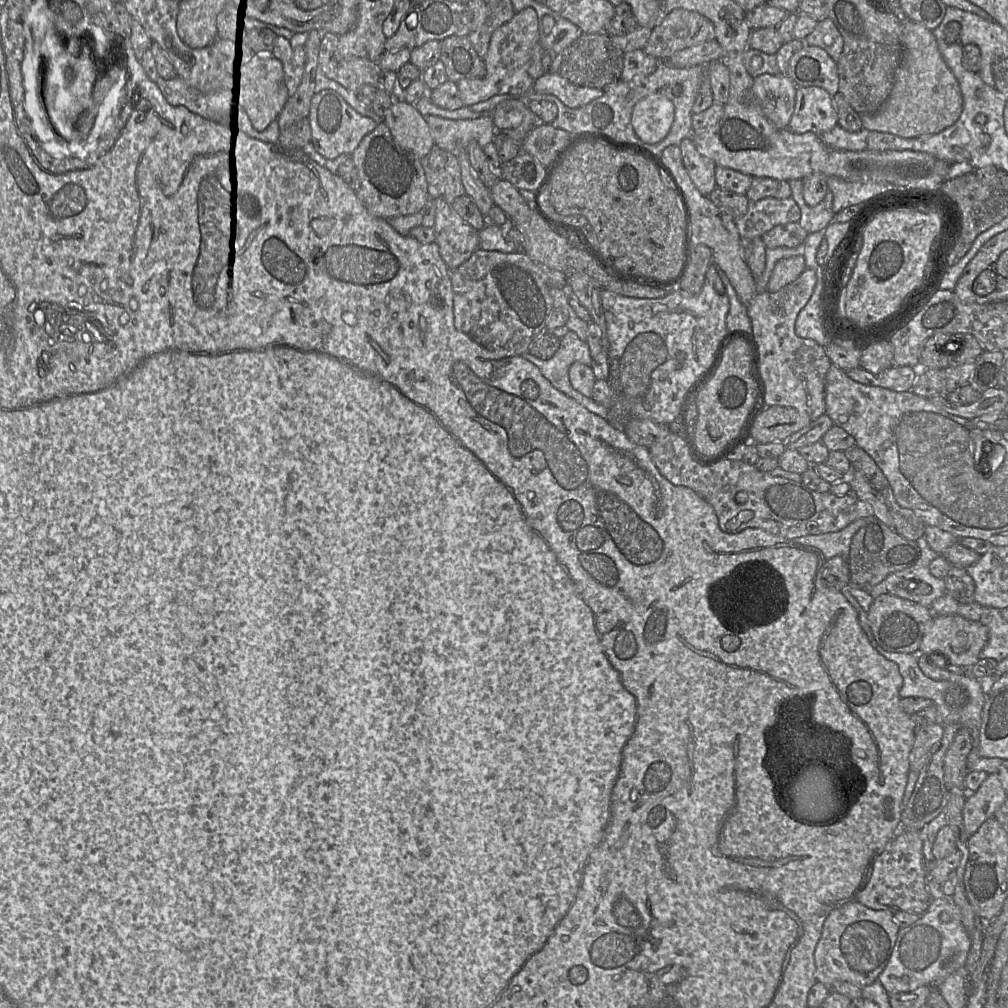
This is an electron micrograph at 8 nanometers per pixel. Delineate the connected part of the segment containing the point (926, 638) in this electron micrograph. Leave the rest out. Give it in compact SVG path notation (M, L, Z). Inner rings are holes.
M959 615L934 616L924 631L919 651L932 654L931 660L947 659L952 666L971 668L980 660L980 652L988 640L988 628L980 622Z

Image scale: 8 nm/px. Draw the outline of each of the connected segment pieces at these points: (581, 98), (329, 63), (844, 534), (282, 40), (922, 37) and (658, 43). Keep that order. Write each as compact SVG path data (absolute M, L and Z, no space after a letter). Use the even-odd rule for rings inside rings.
M545 72L534 80L532 92L551 94L557 97L568 108L579 108L603 95L603 89L580 87L567 79Z
M332 32L323 33L318 58L318 66L321 71L328 78L350 91L356 91L365 84L378 87L378 80L382 71L379 62L361 57L336 61L333 53L338 39L339 36Z
M860 518L838 532L806 535L790 540L817 548L826 560L834 556L840 556L844 561L847 561L851 539L853 535L865 525L865 521L866 519Z
M279 36L272 49L272 54L283 65L285 84L289 96L293 95L300 85L306 64L306 50L304 46L293 47L291 39Z
M902 20L902 56L887 100L875 113L861 114L862 128L902 138L937 134L952 126L963 110L963 97L953 72L944 61L936 38L923 24Z
M675 9L664 13L653 28L643 50L660 61L674 53L716 37L714 24L700 13L688 9Z

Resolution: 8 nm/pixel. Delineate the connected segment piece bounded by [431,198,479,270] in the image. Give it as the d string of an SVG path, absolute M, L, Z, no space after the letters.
M442 198L431 201L435 206L435 243L442 260L454 270L479 249L478 231L464 222Z

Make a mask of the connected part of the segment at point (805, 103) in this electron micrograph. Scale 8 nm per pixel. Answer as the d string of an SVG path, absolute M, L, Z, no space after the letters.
M797 87L795 107L787 129L796 134L813 132L817 135L833 129L838 125L838 116L832 97L827 91L819 87Z

